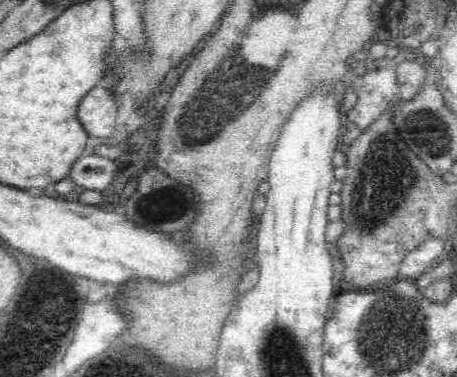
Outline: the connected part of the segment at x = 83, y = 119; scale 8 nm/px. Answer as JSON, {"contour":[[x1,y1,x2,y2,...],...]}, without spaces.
{"contour":[[94,86,84,98,80,99,76,118,90,140,108,137,115,128,117,108,107,87,104,90]]}

